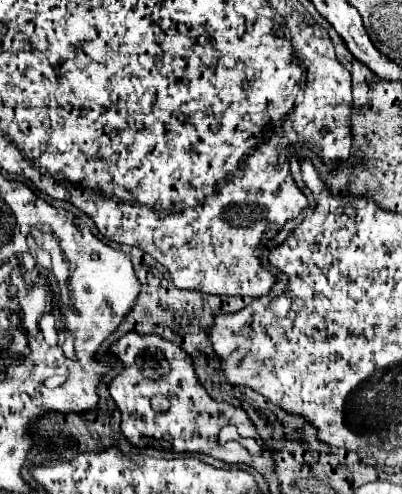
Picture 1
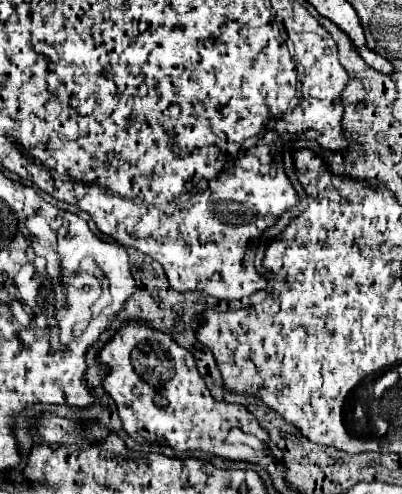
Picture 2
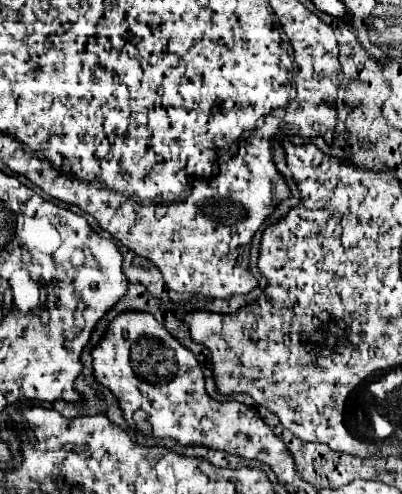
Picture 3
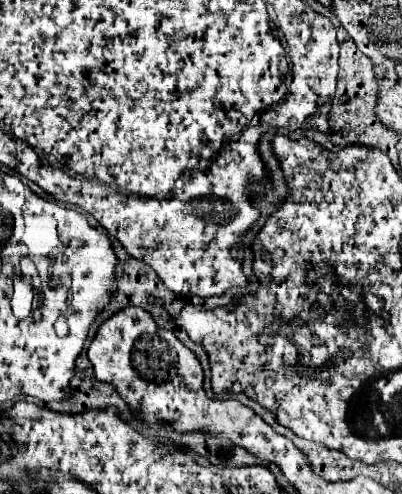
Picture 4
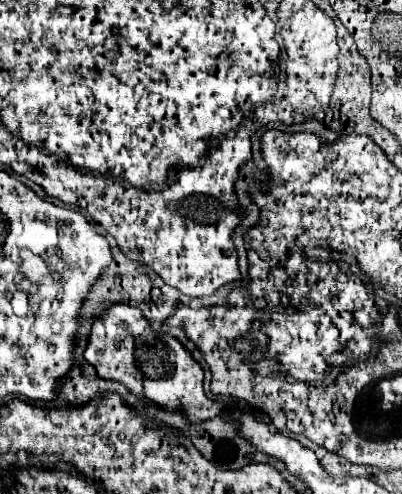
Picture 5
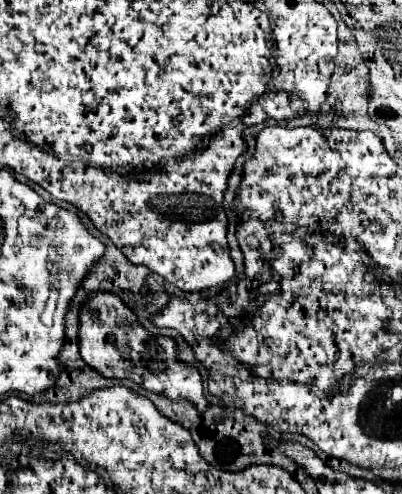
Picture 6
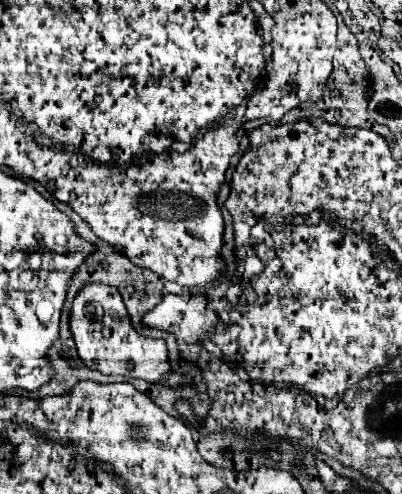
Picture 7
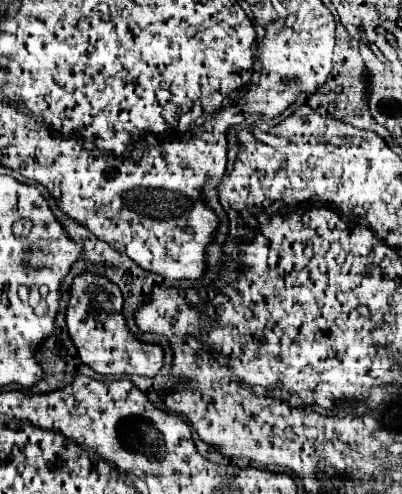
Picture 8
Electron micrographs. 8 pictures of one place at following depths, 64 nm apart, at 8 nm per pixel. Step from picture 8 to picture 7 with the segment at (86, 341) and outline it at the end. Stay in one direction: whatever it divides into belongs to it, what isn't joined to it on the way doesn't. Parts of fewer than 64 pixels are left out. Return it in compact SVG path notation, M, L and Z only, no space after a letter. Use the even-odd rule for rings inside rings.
M86 284L74 300L70 314L70 330L78 348L78 356L90 370L98 370L106 376L120 378L144 378L152 384L162 384L166 388L192 386L194 378L174 372L168 360L166 340L148 338L134 330L130 314L116 288L104 284Z

